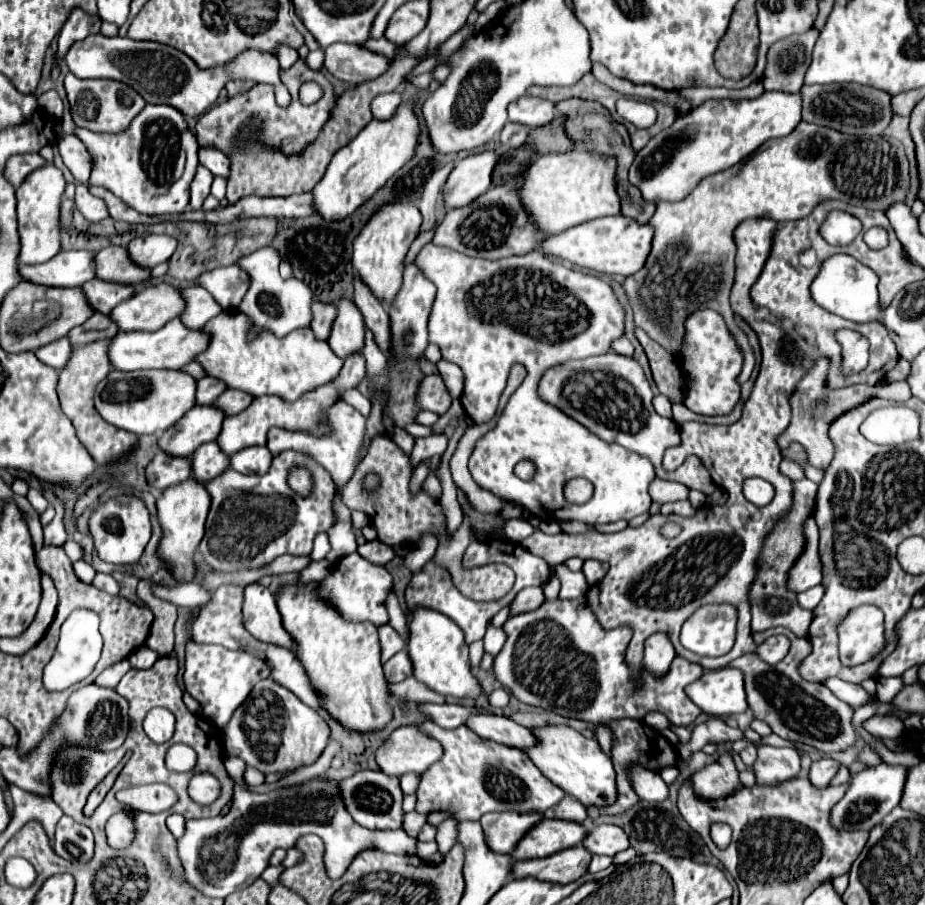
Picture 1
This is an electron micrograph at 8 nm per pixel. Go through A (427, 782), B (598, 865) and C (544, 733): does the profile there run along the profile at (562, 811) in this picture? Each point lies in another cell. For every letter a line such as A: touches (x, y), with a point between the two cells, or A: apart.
A: touches (554, 805)
B: apart
C: touches (576, 799)

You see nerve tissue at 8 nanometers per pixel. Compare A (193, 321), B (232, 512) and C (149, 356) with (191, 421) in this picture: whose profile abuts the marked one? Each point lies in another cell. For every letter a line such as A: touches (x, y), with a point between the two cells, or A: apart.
A: apart
B: apart
C: apart

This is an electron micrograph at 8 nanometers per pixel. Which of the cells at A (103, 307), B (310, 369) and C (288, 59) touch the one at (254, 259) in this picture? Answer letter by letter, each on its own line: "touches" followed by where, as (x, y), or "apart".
A: apart
B: touches (264, 331)
C: apart

